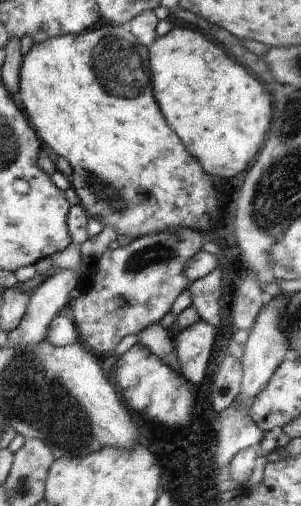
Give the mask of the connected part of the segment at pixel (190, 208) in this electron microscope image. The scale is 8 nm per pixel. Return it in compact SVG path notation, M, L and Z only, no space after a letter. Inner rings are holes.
M100 24L77 35L63 35L42 40L35 43L27 54L22 55L21 71L19 71L19 92L23 101L23 111L39 139L42 139L57 155L65 157L72 167L70 185L77 193L80 204L90 217L95 217L103 223L103 227L113 227L117 235L125 235L129 239L135 239L151 233L161 233L165 229L173 227L187 227L193 231L202 232L213 225L213 219L217 217L217 191L214 184L205 181L206 171L199 165L195 157L189 155L188 149L177 134L167 125L154 96L153 85L150 77L148 47L139 43L130 33L126 25L113 26Z

